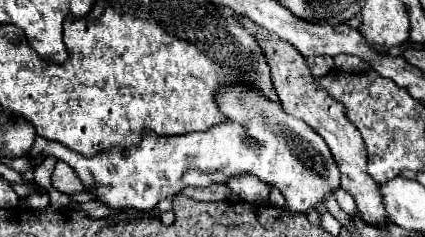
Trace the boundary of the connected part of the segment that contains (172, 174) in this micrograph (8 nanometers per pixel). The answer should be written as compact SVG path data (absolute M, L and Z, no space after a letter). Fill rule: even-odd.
M240 85L222 87L216 101L230 121L214 125L204 133L160 137L146 129L136 147L110 149L94 157L78 155L60 143L36 137L30 157L44 153L60 161L68 161L82 179L84 187L94 193L98 201L110 207L152 209L158 201L176 195L184 187L224 183L226 179L242 173L252 173L264 183L278 187L286 199L284 209L292 213L306 213L318 203L324 203L328 193L340 189L338 163L334 163L328 145L304 121L286 115L278 101L270 101L264 95L258 95L258 91ZM246 135L258 139L262 147L246 147Z

